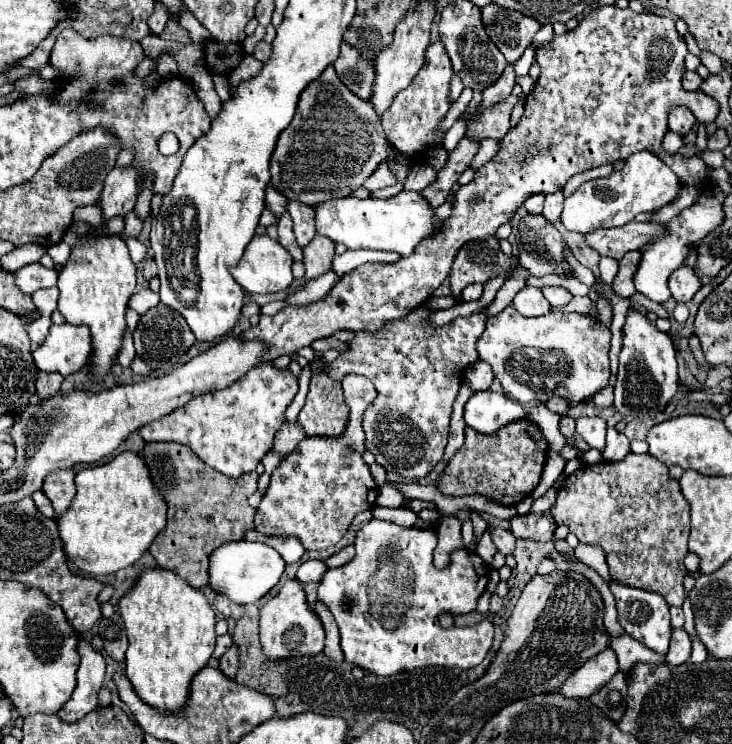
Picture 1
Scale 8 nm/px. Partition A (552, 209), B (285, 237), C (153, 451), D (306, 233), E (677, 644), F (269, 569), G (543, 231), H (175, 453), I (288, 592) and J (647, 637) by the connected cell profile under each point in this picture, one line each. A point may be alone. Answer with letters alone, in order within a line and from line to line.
A
B
C H
D
E
F
G
I
J

